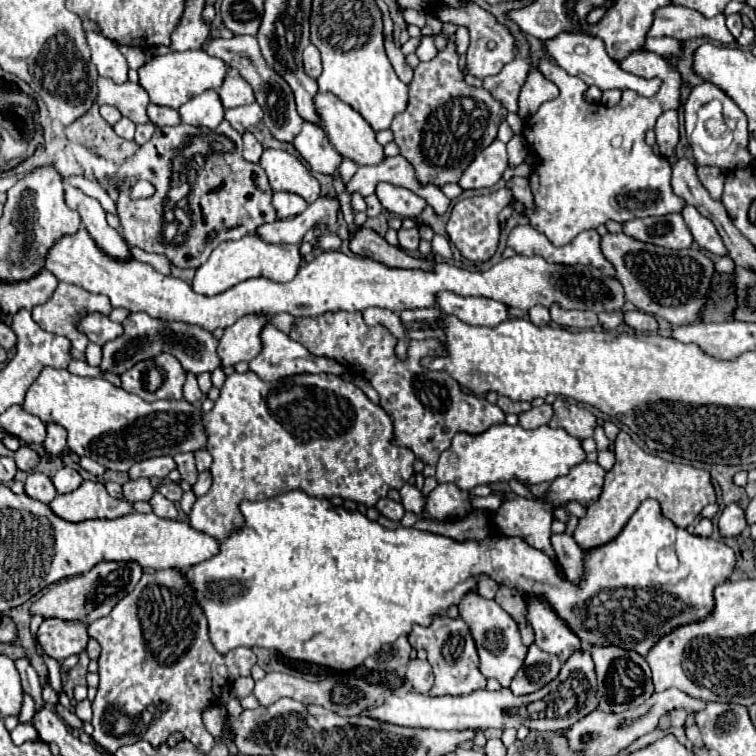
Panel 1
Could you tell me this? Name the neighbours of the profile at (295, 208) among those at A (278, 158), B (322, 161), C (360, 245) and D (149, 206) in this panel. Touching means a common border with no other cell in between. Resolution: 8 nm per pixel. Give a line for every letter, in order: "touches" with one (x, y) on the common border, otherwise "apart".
A: touches (293, 193)
B: apart
C: apart
D: touches (272, 205)

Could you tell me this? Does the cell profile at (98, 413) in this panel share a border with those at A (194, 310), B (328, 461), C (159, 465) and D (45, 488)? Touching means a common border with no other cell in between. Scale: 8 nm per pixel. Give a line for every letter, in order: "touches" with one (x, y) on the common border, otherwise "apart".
A: apart
B: touches (204, 430)
C: touches (148, 459)
D: apart

